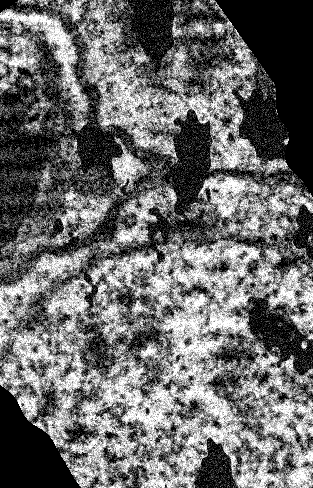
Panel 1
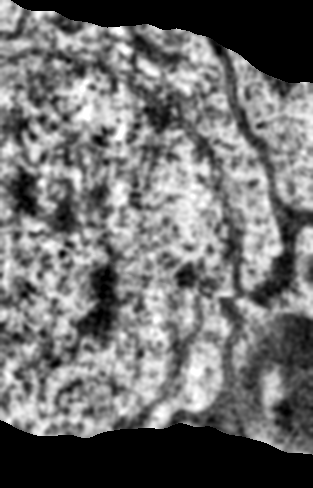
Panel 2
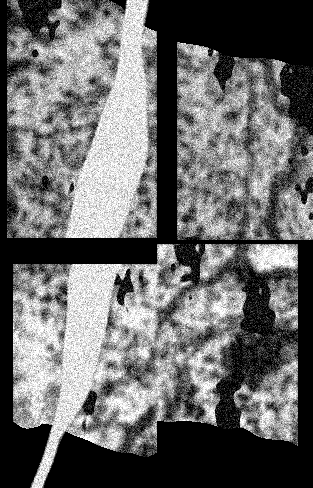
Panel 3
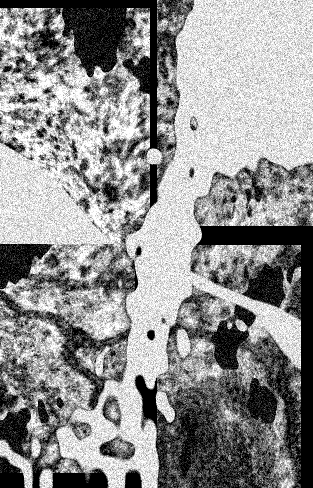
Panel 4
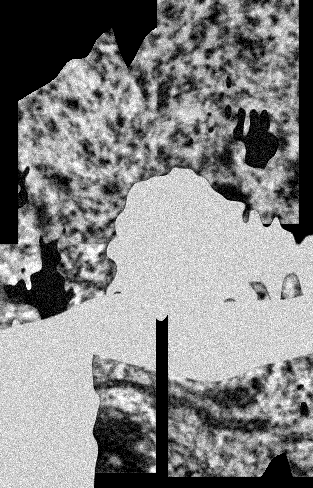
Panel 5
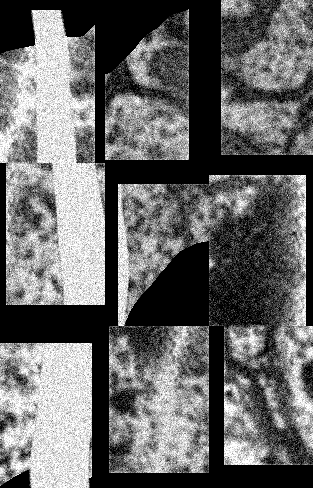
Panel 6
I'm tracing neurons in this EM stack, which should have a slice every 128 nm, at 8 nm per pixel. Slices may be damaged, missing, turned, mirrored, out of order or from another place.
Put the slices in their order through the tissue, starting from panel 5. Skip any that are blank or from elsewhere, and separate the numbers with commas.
5, 3, 4, 2, 1, 6

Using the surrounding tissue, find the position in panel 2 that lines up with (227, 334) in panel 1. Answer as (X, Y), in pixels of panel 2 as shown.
(110, 202)

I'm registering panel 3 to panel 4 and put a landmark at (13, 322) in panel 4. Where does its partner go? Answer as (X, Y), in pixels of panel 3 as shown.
(181, 326)

